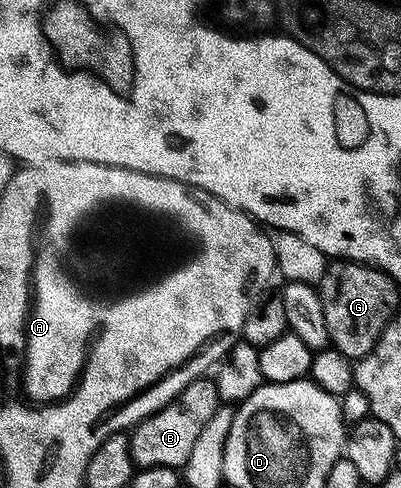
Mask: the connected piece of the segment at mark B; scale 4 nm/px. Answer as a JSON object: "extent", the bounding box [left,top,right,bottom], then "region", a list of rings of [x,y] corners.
{"extent":[131,378,223,470],"region":[[[213,378],[197,380],[179,398],[175,398],[161,412],[157,412],[150,420],[144,420],[132,429],[131,458],[137,463],[138,469],[171,468],[184,470],[191,460],[191,453],[198,444],[198,439],[207,424],[222,411],[223,403],[217,389],[217,381]]]}

